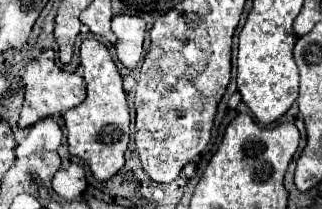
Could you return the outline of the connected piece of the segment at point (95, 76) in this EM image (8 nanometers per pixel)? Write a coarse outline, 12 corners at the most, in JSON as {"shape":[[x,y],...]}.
{"shape":[[81,45],[87,99],[69,109],[69,153],[97,181],[125,163],[129,107],[109,49]]}

